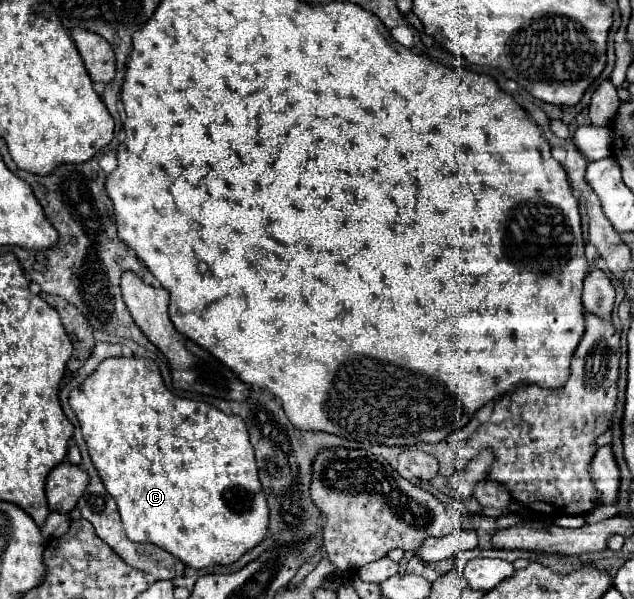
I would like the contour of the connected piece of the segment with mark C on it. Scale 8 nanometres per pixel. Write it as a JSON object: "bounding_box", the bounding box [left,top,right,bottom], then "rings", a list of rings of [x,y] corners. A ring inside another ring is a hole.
{"bounding_box":[70,358,270,570],"rings":[[[108,358],[108,360],[104,360],[74,390],[74,394],[70,394],[70,406],[72,406],[78,422],[80,422],[84,440],[88,444],[90,458],[92,458],[92,462],[94,462],[94,466],[96,466],[102,482],[104,482],[106,490],[116,500],[120,516],[122,516],[124,532],[132,542],[154,544],[154,546],[170,552],[172,556],[180,558],[186,566],[198,570],[198,568],[212,568],[212,566],[228,566],[228,564],[240,560],[242,554],[256,548],[266,538],[270,512],[268,512],[268,502],[266,502],[264,488],[258,480],[258,466],[256,466],[256,458],[254,458],[254,448],[250,444],[244,420],[240,420],[238,416],[228,416],[228,414],[220,412],[218,408],[214,408],[206,402],[194,402],[194,400],[178,398],[176,394],[172,394],[166,388],[166,384],[162,380],[162,374],[158,370],[158,364],[154,360],[148,360],[148,358]]]}

